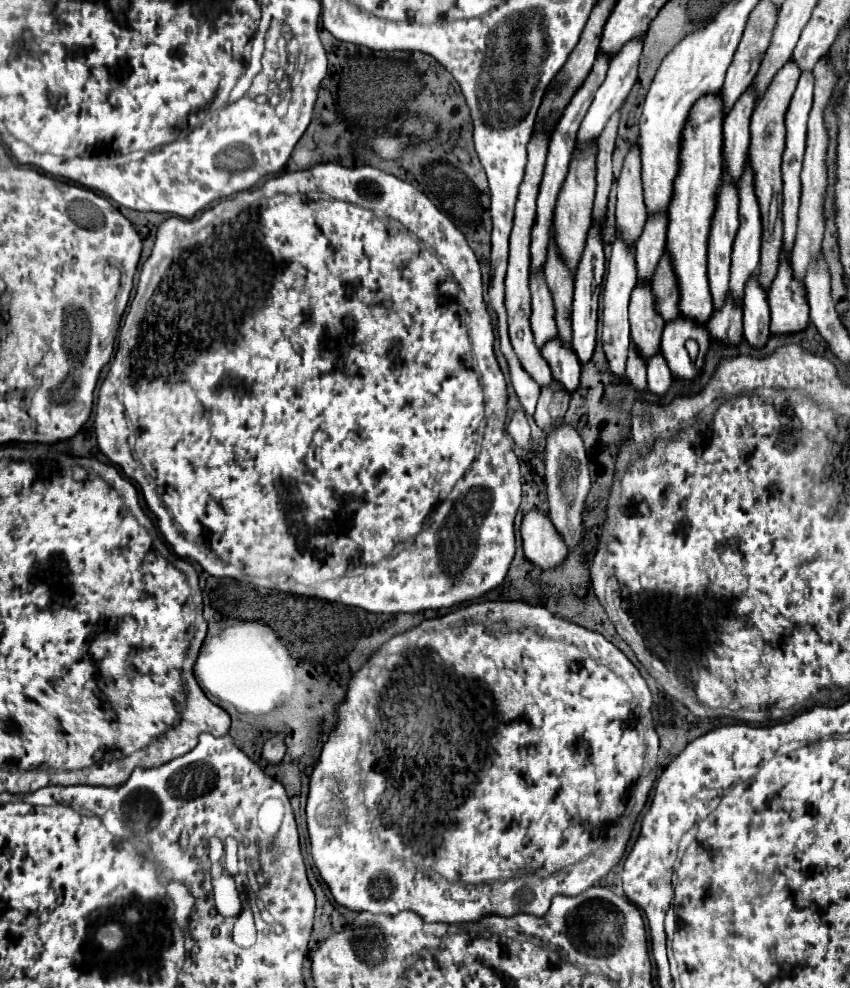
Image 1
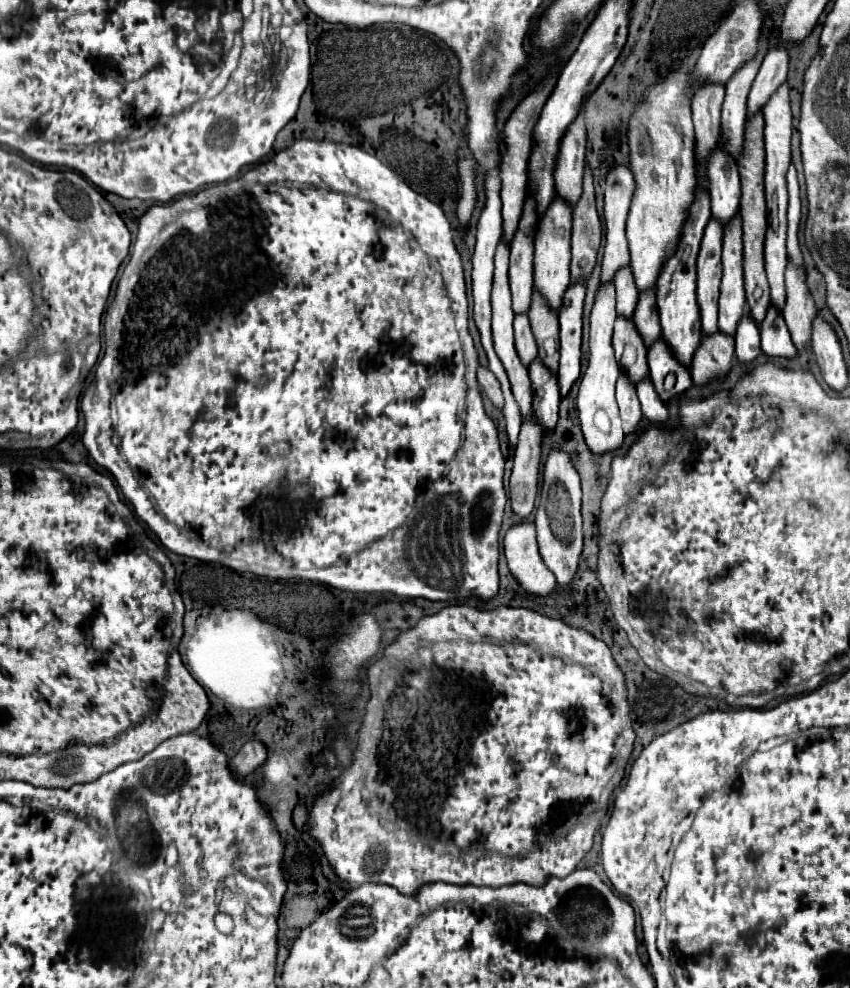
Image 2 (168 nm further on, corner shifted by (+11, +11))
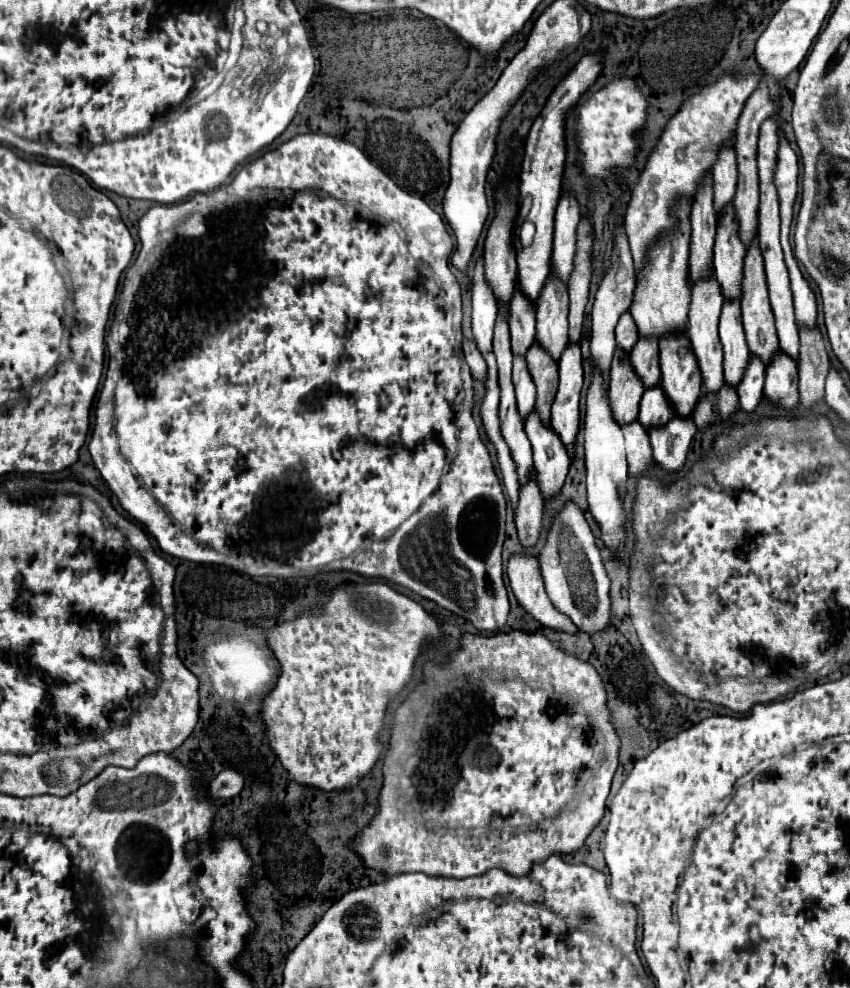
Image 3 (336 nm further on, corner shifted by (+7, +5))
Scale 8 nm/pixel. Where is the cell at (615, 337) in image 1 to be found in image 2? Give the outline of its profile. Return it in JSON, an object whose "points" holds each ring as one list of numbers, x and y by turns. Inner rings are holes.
{"points":[[613,283,611,285,601,285,597,291,597,299,591,311,591,355,589,355,589,365,587,371,581,379,579,385,579,395,577,395,577,409,579,409,579,421,583,429,583,437,587,447,595,455,603,455,609,451,615,451,623,445,623,429,621,429,621,419,617,413,617,401,613,397,615,393,615,381,619,377,619,365,613,353,611,345,611,335,613,335,613,323,615,323,615,297,613,297]]}

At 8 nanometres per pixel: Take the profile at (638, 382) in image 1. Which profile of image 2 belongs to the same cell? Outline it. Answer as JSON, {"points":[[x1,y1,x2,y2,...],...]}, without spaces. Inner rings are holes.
{"points":[[621,373,617,381,617,403,619,403,619,413,621,413,625,435,635,433,643,415,641,415,641,405,639,405,635,387,629,383,625,373]]}

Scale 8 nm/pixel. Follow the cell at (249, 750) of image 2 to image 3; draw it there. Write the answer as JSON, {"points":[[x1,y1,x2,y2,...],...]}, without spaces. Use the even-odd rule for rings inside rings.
{"points":[[225,769,221,771,209,785,211,789,211,795,217,797,217,799,229,799,229,797,235,797,241,793,245,785,245,777,243,773,235,771,235,769]]}

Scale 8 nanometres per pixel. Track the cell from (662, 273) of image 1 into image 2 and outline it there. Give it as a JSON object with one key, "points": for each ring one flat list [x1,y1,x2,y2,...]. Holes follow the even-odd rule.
{"points":[[645,291,643,295,639,295,639,303,633,315,637,333,641,335,645,347,651,347,659,337,661,337,661,325,659,325,659,317,657,317,657,307,655,307,655,293]]}

